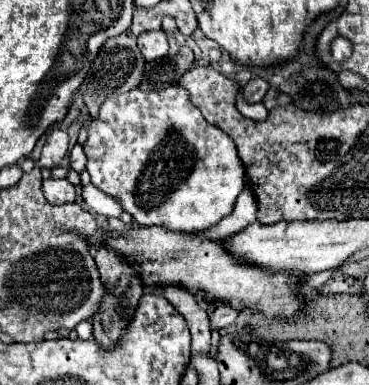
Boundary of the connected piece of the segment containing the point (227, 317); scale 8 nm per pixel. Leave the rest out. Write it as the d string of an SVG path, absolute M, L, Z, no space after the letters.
M219 305L219 307L215 309L215 313L211 315L211 327L213 327L213 329L229 327L229 325L235 323L235 319L237 319L239 313L241 313L241 311L235 311L235 309L229 307L229 305Z

